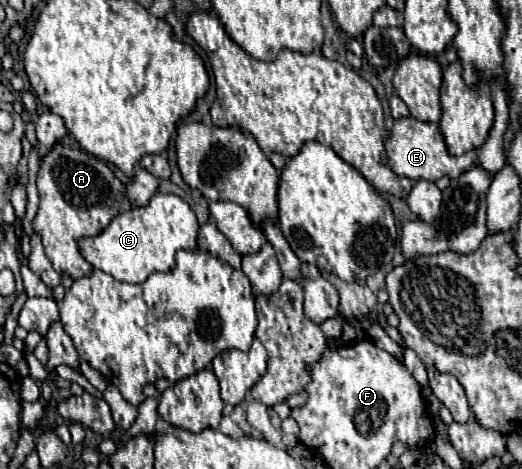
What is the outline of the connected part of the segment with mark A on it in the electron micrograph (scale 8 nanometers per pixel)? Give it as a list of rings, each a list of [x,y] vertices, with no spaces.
[[[57,142],[39,164],[37,172],[37,190],[39,190],[39,210],[31,222],[33,234],[41,236],[45,256],[53,262],[53,268],[59,274],[69,274],[71,278],[81,278],[91,272],[89,262],[79,254],[77,238],[99,234],[113,216],[131,208],[125,198],[123,184],[109,166],[79,150],[71,148],[65,142]]]

